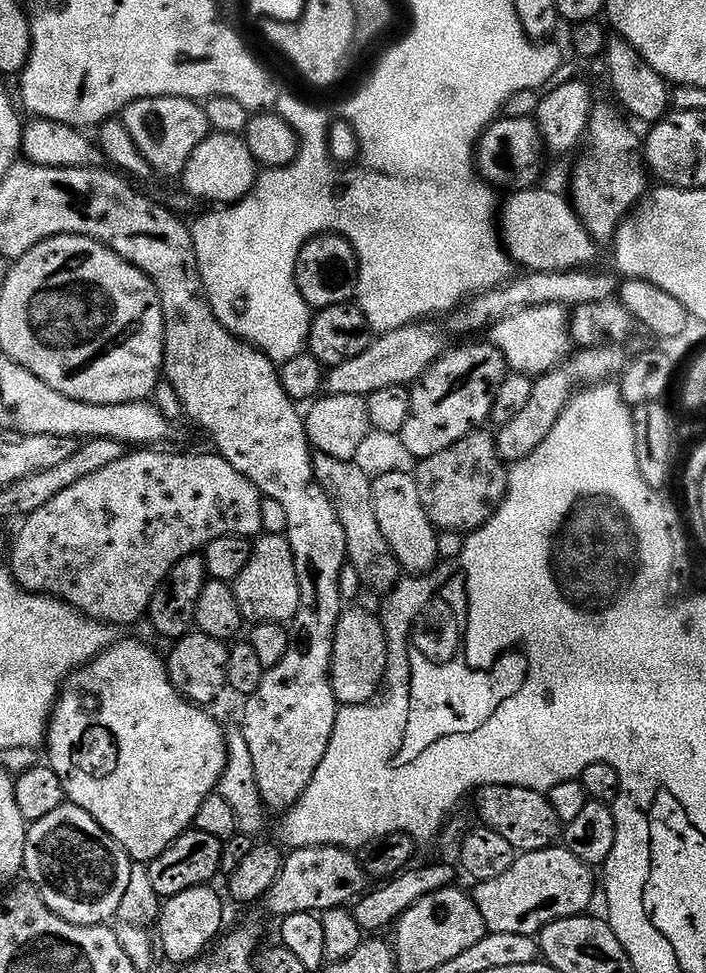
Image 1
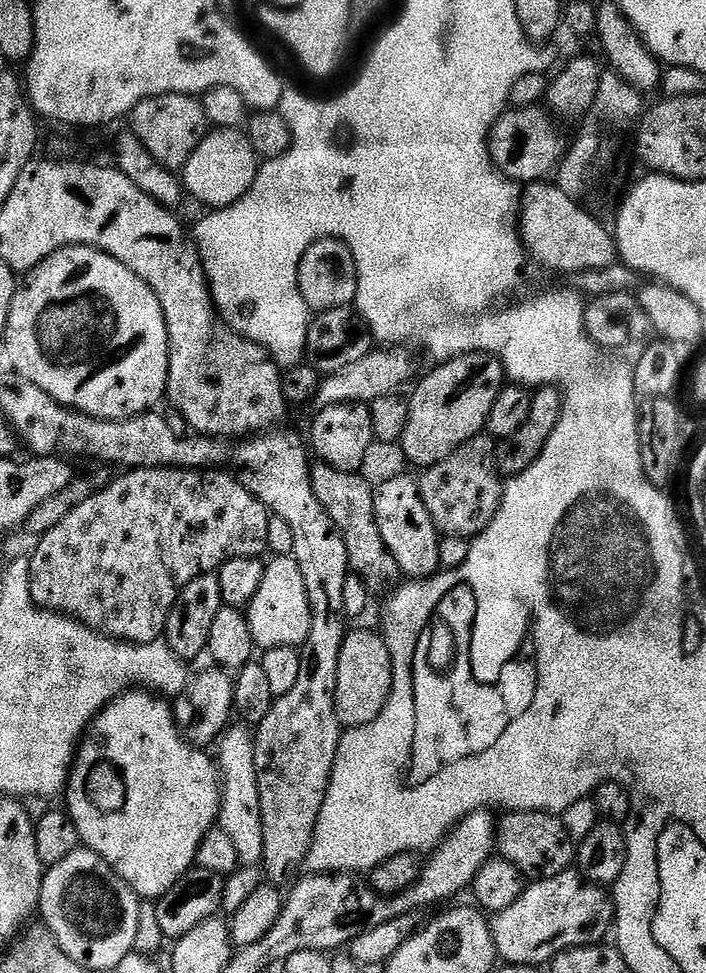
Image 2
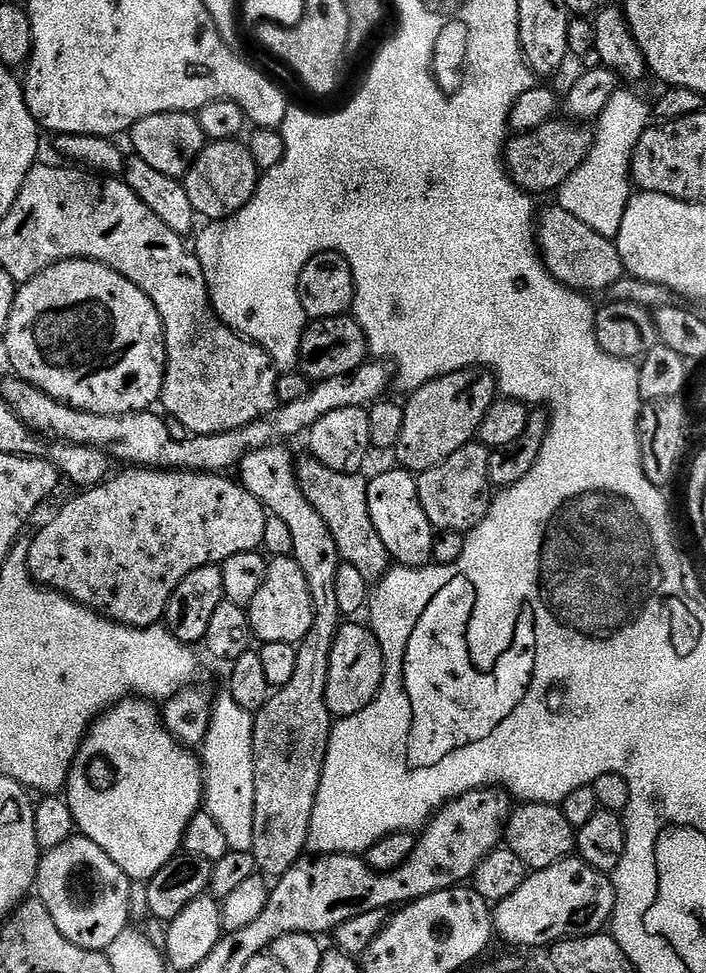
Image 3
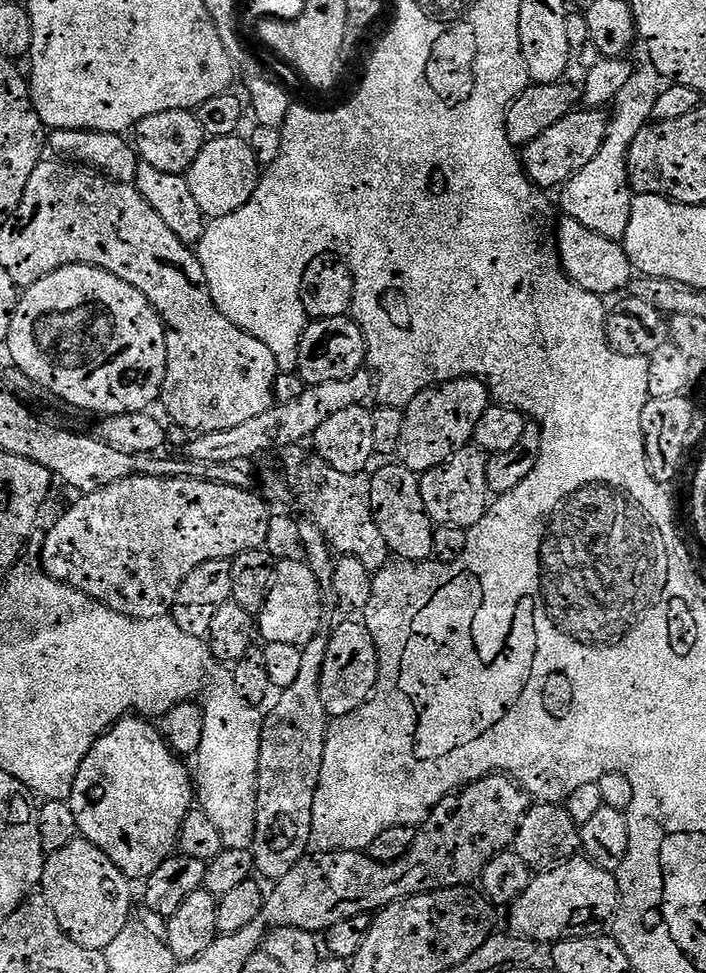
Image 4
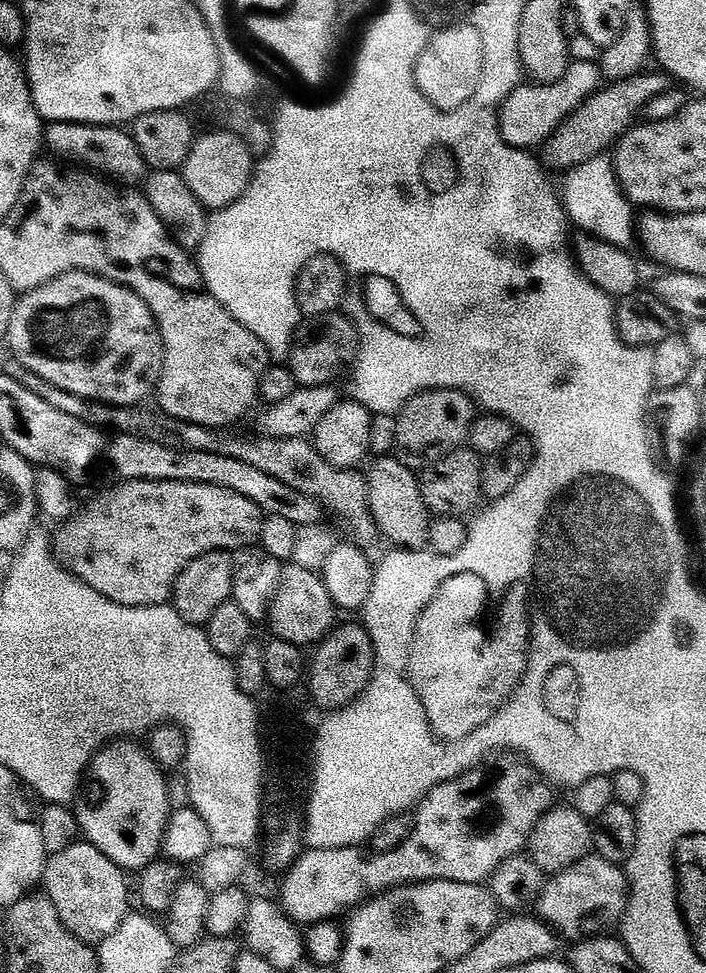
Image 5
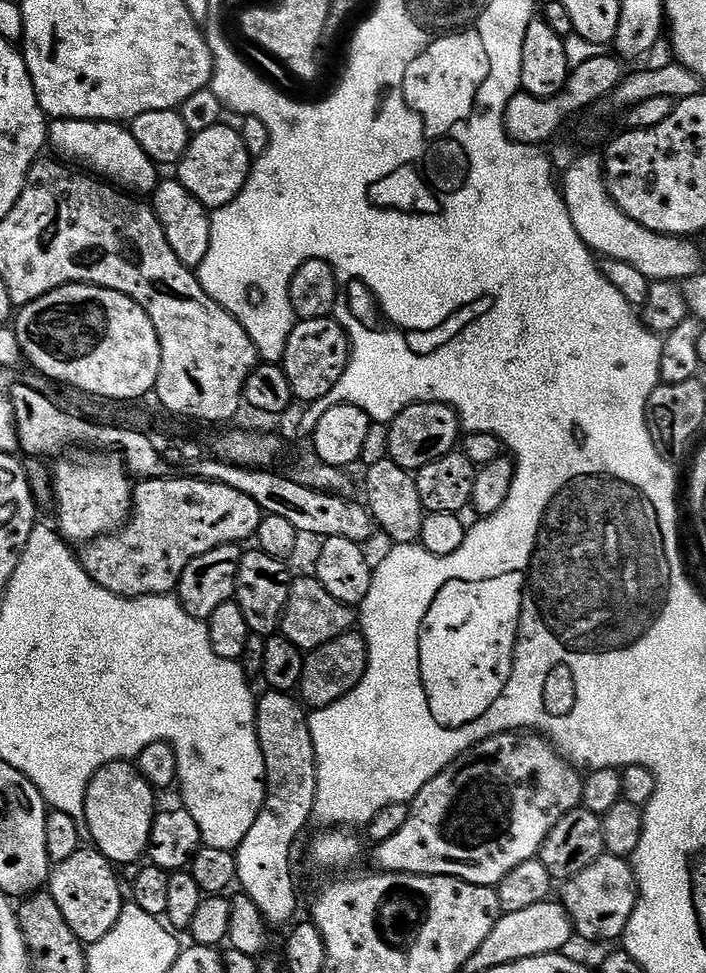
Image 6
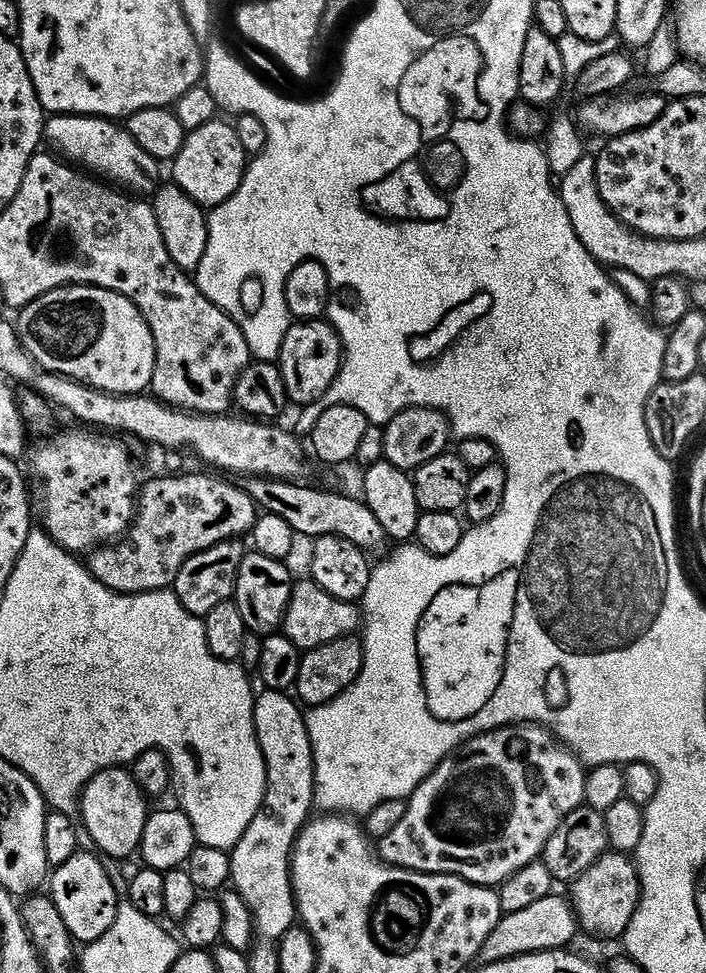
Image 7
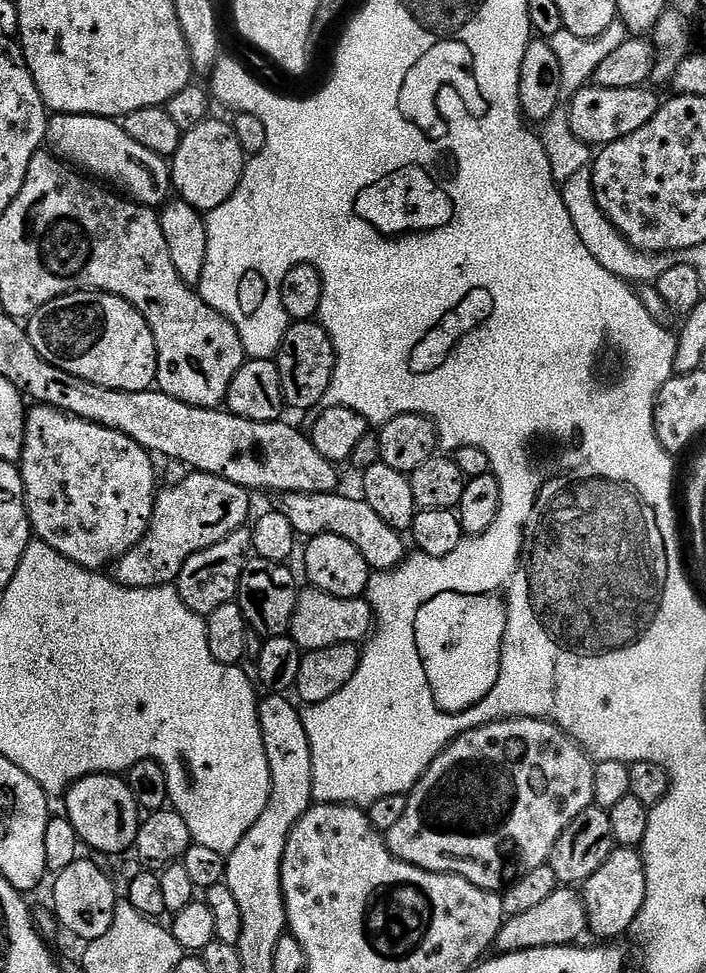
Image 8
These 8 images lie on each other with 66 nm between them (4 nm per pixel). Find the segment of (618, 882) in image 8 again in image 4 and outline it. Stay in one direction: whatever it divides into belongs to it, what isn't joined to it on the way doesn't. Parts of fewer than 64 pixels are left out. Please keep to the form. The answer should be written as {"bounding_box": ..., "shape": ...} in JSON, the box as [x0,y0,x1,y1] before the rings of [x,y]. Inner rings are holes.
{"bounding_box":[510,854,620,946],"shape":[[[577,854],[570,860],[565,860],[539,874],[533,875],[530,886],[510,906],[512,912],[511,931],[517,936],[524,936],[533,940],[537,945],[551,946],[557,940],[569,940],[579,936],[587,936],[599,924],[607,925],[616,915],[620,906],[620,887],[613,873],[607,872],[602,866],[598,866],[593,860]]]}

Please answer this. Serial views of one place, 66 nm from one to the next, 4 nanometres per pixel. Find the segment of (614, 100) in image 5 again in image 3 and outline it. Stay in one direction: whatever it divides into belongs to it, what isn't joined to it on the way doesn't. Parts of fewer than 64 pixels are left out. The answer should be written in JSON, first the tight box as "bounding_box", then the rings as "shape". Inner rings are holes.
{"bounding_box":[506,118,593,194],"shape":[[[553,118],[533,132],[525,132],[507,141],[506,163],[516,183],[529,194],[555,193],[590,154],[593,129],[568,118],[560,119]]]}

